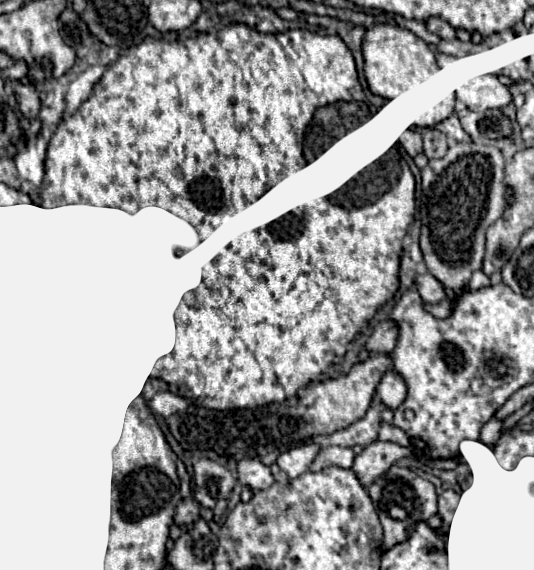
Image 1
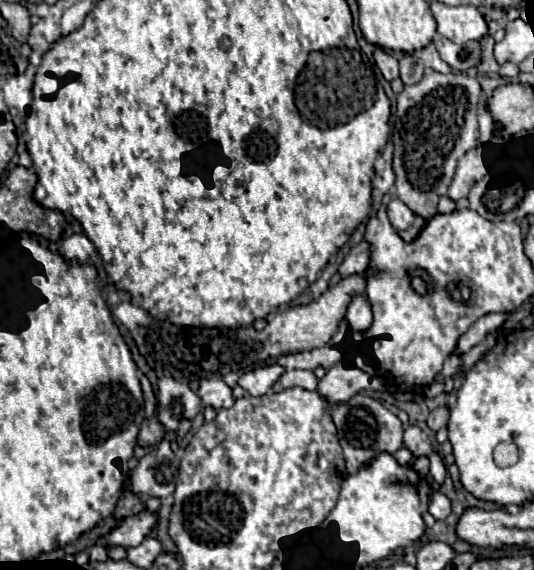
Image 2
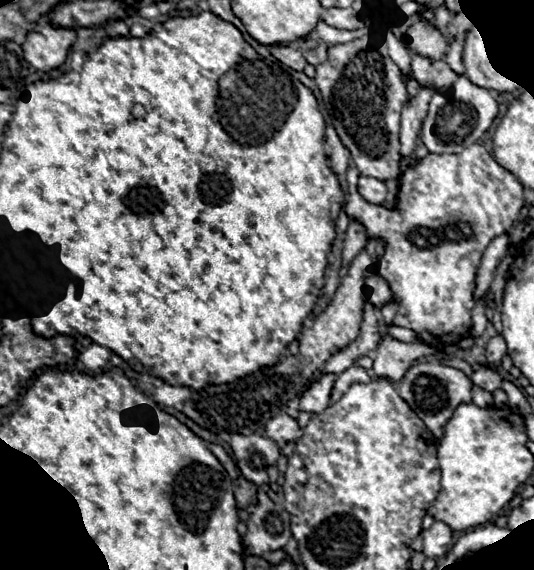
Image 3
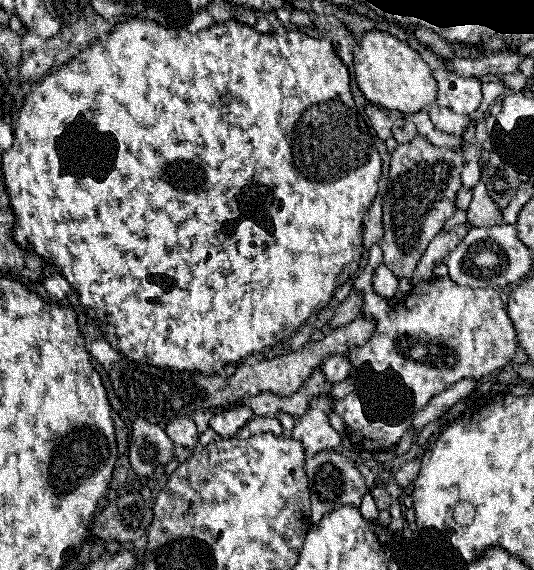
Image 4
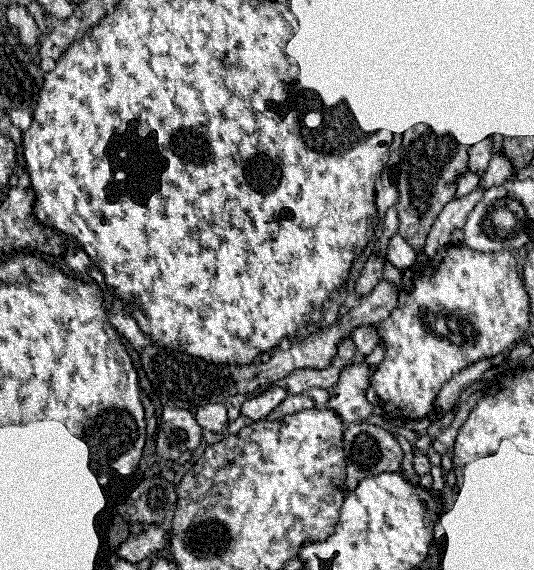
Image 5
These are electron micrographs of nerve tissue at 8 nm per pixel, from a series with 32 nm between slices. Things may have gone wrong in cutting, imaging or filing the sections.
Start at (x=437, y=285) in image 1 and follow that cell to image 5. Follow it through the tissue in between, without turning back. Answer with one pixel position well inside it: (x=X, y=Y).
(x=400, y=255)

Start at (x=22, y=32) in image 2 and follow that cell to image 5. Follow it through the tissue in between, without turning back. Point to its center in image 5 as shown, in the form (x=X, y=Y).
(x=20, y=21)

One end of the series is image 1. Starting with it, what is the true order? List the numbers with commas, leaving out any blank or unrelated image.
1, 2, 3, 4, 5

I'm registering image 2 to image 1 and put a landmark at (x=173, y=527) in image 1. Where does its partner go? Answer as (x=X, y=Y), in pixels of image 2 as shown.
(x=137, y=448)

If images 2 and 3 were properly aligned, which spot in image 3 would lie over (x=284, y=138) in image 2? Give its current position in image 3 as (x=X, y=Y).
(x=234, y=170)

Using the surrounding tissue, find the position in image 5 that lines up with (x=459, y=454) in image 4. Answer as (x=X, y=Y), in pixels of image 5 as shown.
(x=493, y=426)

